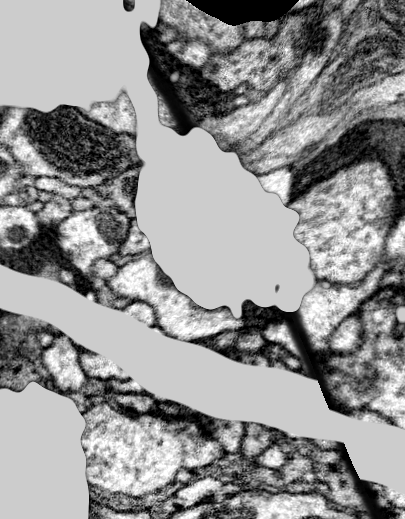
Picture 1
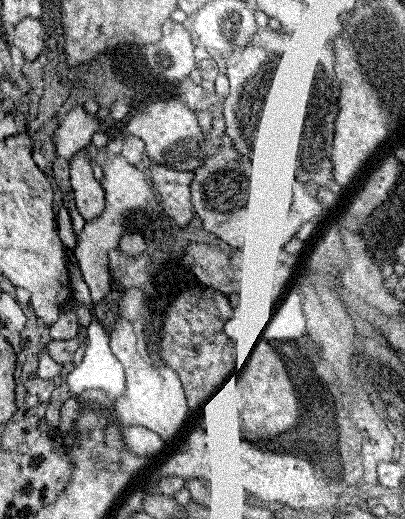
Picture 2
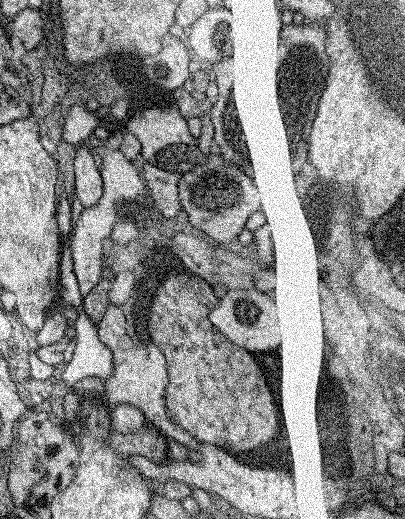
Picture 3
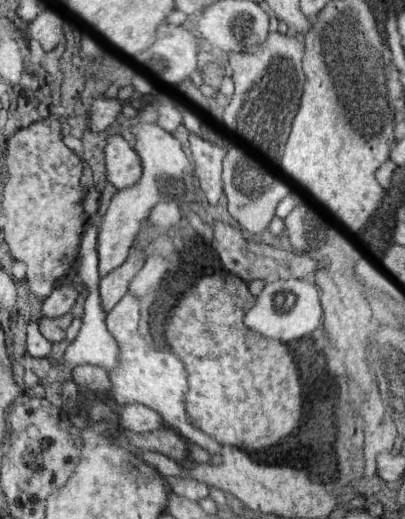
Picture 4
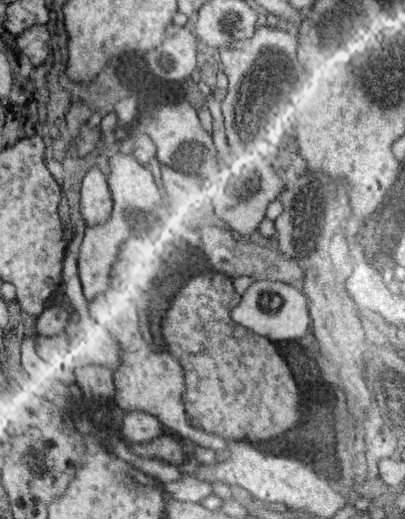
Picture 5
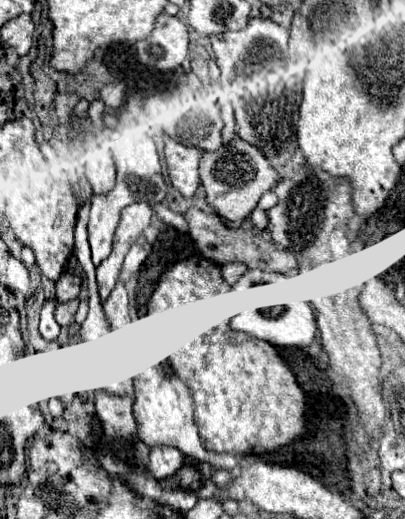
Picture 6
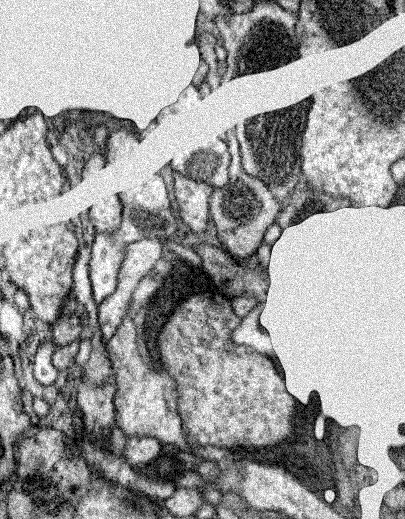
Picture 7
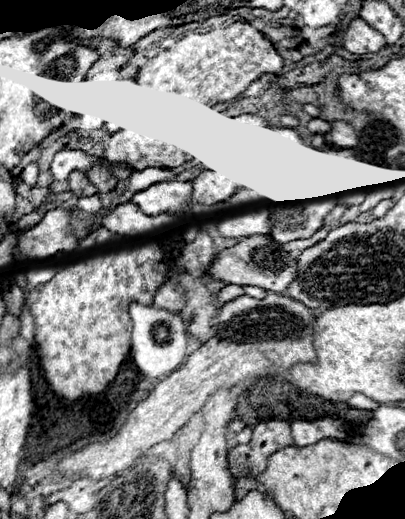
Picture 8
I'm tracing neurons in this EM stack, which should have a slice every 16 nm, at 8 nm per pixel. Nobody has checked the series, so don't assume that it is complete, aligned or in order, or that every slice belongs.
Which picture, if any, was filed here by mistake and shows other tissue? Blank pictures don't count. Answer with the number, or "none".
none

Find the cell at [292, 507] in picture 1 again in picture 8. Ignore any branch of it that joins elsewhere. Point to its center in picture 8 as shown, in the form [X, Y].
[14, 96]

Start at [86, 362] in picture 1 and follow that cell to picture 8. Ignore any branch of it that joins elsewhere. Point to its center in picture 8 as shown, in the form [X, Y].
[209, 186]

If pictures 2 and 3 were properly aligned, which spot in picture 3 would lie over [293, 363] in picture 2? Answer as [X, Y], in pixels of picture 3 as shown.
[275, 375]

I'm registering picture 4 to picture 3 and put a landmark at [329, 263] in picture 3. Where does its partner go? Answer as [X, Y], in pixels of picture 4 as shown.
[331, 252]

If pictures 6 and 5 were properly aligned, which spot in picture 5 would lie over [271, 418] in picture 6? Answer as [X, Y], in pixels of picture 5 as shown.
[267, 410]

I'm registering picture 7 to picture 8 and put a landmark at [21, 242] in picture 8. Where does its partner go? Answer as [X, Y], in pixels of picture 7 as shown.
[93, 437]

